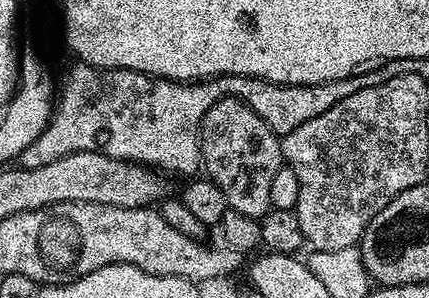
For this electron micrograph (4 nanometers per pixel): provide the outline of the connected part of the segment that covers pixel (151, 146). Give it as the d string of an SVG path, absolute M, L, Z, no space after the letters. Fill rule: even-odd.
M393 60L384 63L382 66L372 67L370 70L360 71L354 76L347 76L343 80L334 80L333 82L325 82L324 84L272 84L271 81L263 79L262 76L216 76L210 80L184 82L182 80L166 80L160 76L150 76L149 74L138 72L137 70L125 70L124 68L94 68L92 64L85 64L82 62L76 63L76 65L76 68L68 74L67 81L63 84L63 89L61 89L60 92L58 89L57 99L53 104L51 120L45 126L45 130L37 138L37 142L25 146L25 150L20 154L18 163L22 165L22 167L36 168L37 166L49 166L49 162L57 162L57 158L65 158L74 152L100 152L109 158L128 160L130 164L141 164L146 168L154 168L156 172L162 172L171 178L176 178L175 176L187 176L183 178L191 178L198 173L195 171L200 171L201 168L198 142L199 125L203 123L203 115L206 114L218 100L225 100L230 97L232 100L245 102L261 117L261 119L263 119L265 126L269 126L269 130L273 130L276 136L282 138L288 136L293 130L297 130L297 126L309 122L309 118L317 118L317 114L325 114L325 110L329 110L329 106L337 106L337 102L341 102L341 98L349 98L349 94L357 94L357 90L365 90L365 86L383 84L389 78L393 78L396 72L406 72L409 68L408 61Z

